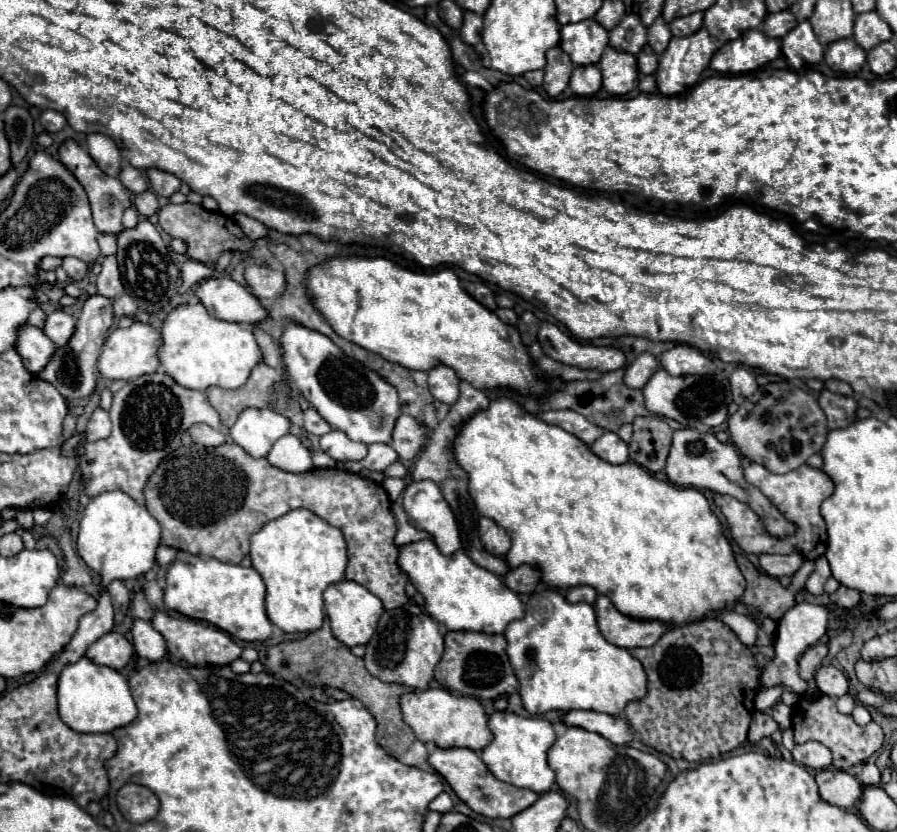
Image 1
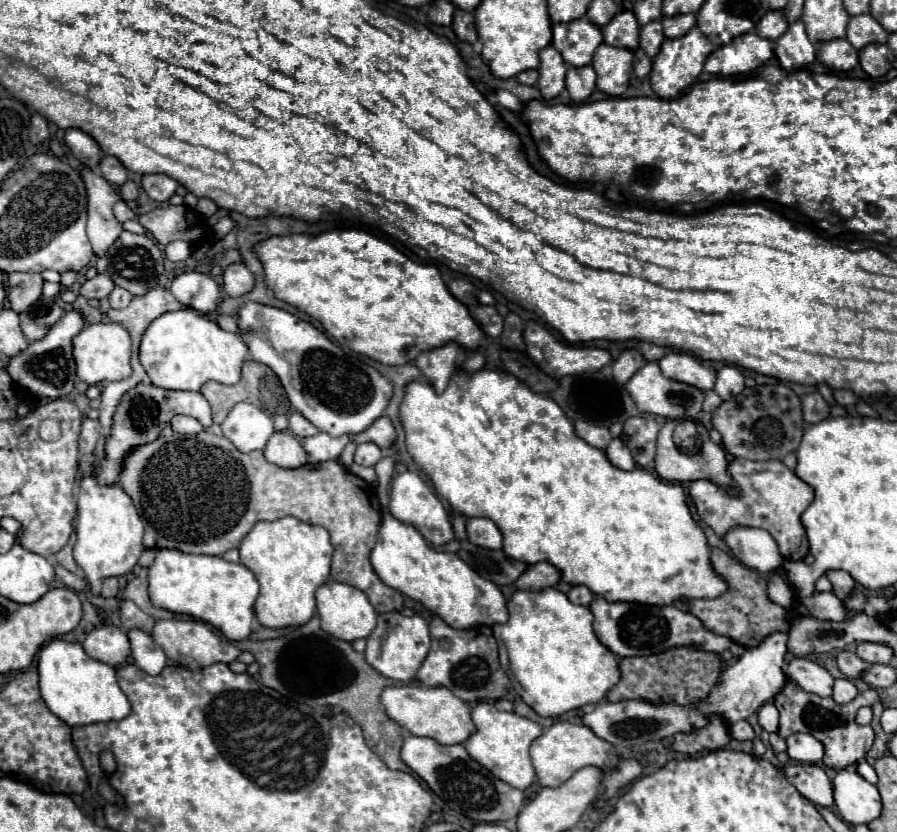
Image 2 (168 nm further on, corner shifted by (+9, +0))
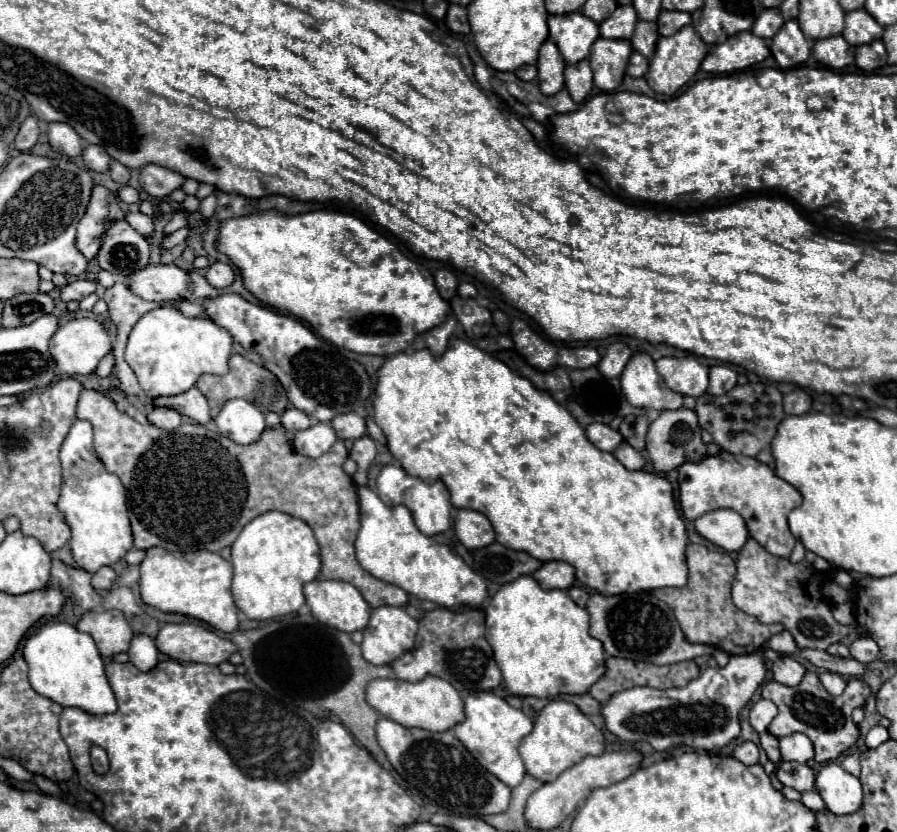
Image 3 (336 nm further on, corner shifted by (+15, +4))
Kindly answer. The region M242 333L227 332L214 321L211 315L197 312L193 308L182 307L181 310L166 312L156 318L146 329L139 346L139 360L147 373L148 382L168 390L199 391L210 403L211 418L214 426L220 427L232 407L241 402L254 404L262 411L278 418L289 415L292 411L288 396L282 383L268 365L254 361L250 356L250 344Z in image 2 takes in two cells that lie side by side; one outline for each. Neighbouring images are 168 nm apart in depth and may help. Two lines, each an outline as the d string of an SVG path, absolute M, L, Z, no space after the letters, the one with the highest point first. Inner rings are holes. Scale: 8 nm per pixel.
M193 308L166 312L146 329L139 346L139 360L148 382L168 390L199 391L209 381L235 384L241 377L242 365L251 358L250 344L242 333L227 332L211 315Z
M250 358L242 365L241 377L238 383L227 385L209 381L202 385L199 392L210 403L211 418L216 427L220 427L232 407L241 402L254 404L257 408L261 408L262 411L273 415L274 418L278 418L277 414L283 414L282 417L285 417L292 411L288 396L277 374L268 365L254 361L253 358Z

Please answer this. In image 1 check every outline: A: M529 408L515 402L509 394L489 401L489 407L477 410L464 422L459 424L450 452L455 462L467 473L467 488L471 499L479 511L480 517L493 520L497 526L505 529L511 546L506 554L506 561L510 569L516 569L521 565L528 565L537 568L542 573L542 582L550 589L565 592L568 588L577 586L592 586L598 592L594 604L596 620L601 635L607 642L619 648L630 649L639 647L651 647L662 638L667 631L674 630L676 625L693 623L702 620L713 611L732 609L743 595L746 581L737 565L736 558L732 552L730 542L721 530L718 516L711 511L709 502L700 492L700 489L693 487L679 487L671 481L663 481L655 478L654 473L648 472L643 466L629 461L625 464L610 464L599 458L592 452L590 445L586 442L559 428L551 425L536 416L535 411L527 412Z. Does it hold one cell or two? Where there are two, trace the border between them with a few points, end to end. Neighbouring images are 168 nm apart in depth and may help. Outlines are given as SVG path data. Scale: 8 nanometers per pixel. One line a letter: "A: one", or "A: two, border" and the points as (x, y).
A: two, border (598, 595), (605, 594), (622, 613), (632, 617), (659, 619), (672, 622), (675, 625)

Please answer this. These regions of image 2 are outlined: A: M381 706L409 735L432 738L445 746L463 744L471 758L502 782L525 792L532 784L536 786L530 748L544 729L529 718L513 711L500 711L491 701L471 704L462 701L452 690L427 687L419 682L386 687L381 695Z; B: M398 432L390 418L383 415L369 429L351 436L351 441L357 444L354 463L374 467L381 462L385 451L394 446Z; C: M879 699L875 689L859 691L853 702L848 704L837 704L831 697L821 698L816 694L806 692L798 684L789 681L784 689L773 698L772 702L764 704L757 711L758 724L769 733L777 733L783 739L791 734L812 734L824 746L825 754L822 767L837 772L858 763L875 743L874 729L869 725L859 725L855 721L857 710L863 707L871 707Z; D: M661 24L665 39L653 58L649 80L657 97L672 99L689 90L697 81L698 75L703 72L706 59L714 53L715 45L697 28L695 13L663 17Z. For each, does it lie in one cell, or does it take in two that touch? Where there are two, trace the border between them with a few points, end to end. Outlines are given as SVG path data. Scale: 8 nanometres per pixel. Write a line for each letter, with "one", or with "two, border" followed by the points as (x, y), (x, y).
A: two, border (472, 704), (470, 715), (475, 725), (475, 731), (462, 743)
B: two, border (357, 444), (372, 441), (384, 451)
C: two, border (772, 701), (778, 713), (777, 732)
D: two, border (696, 26), (694, 25), (680, 37), (665, 39)

